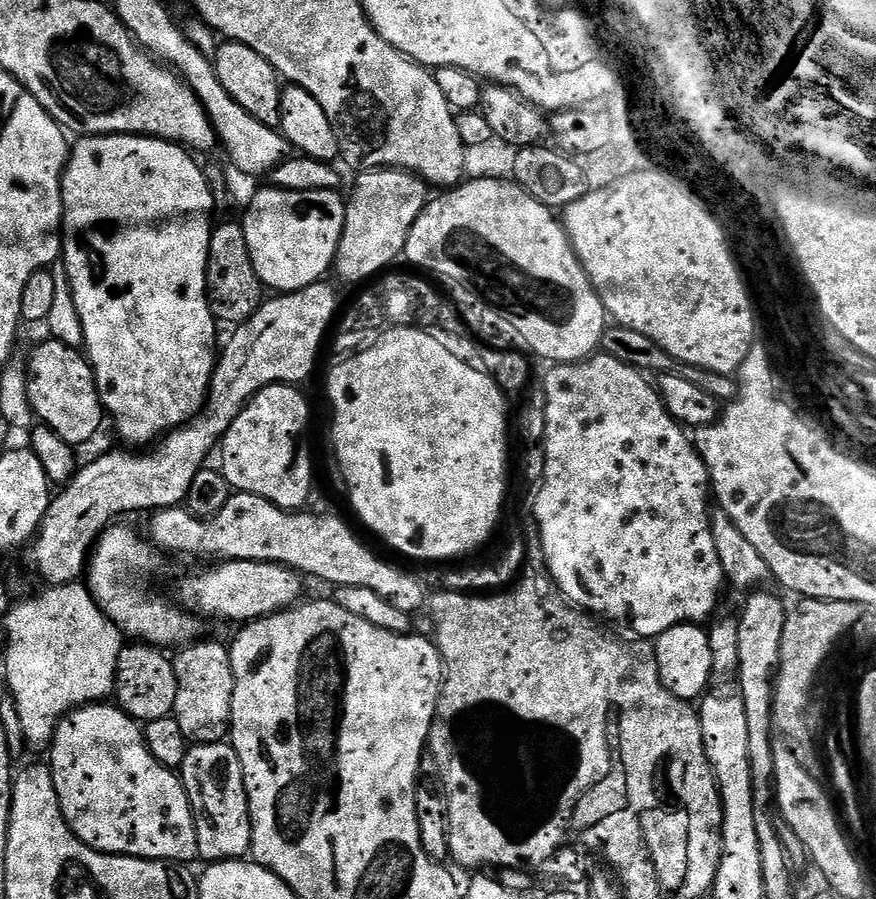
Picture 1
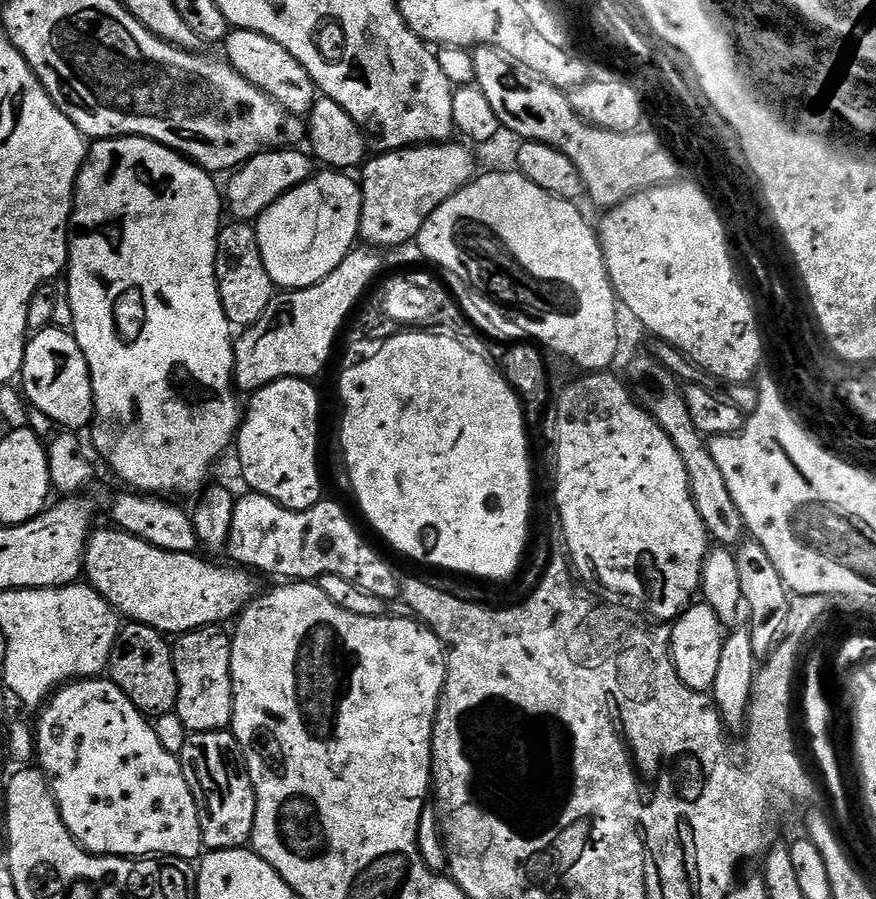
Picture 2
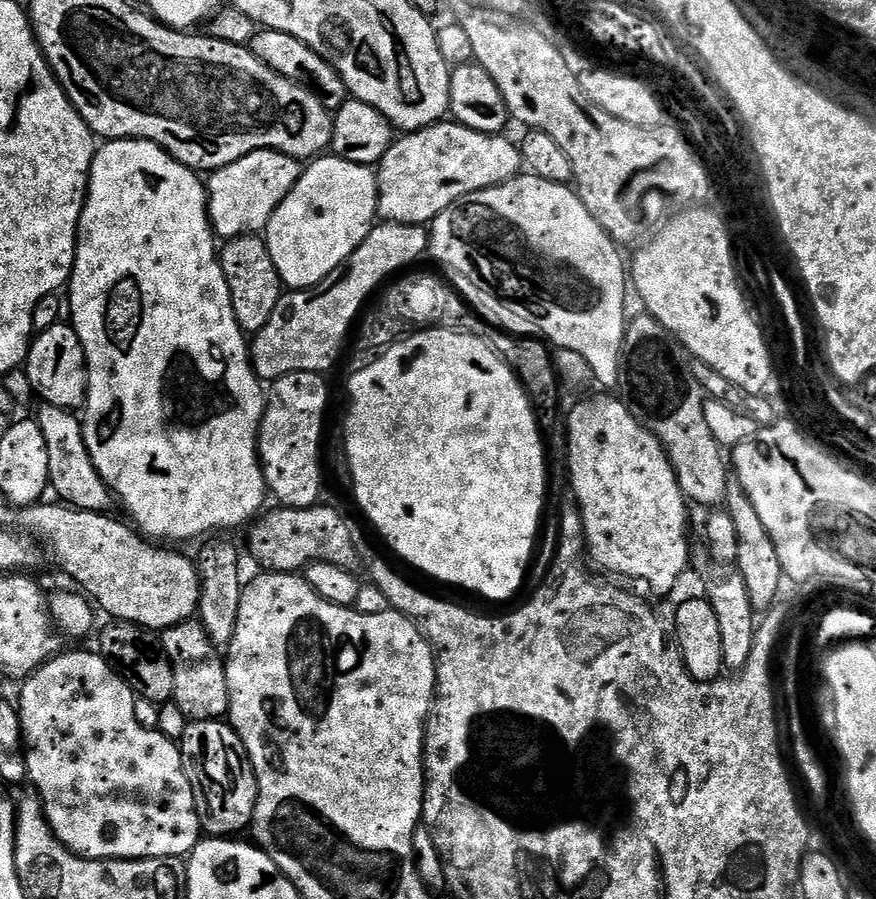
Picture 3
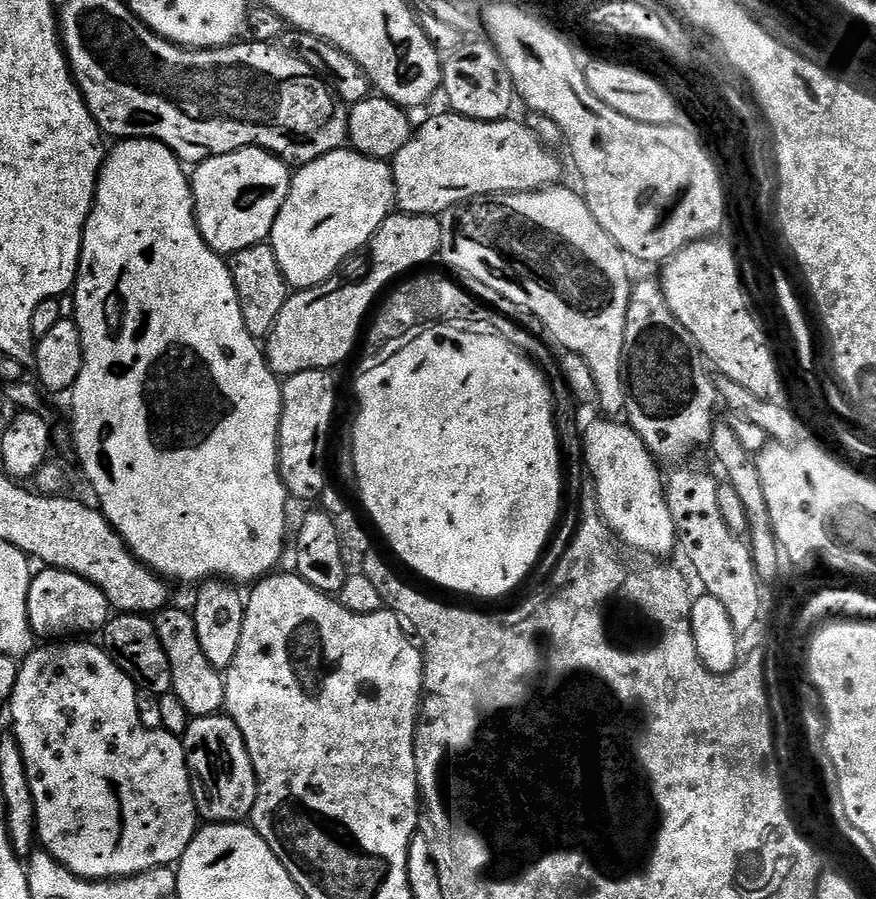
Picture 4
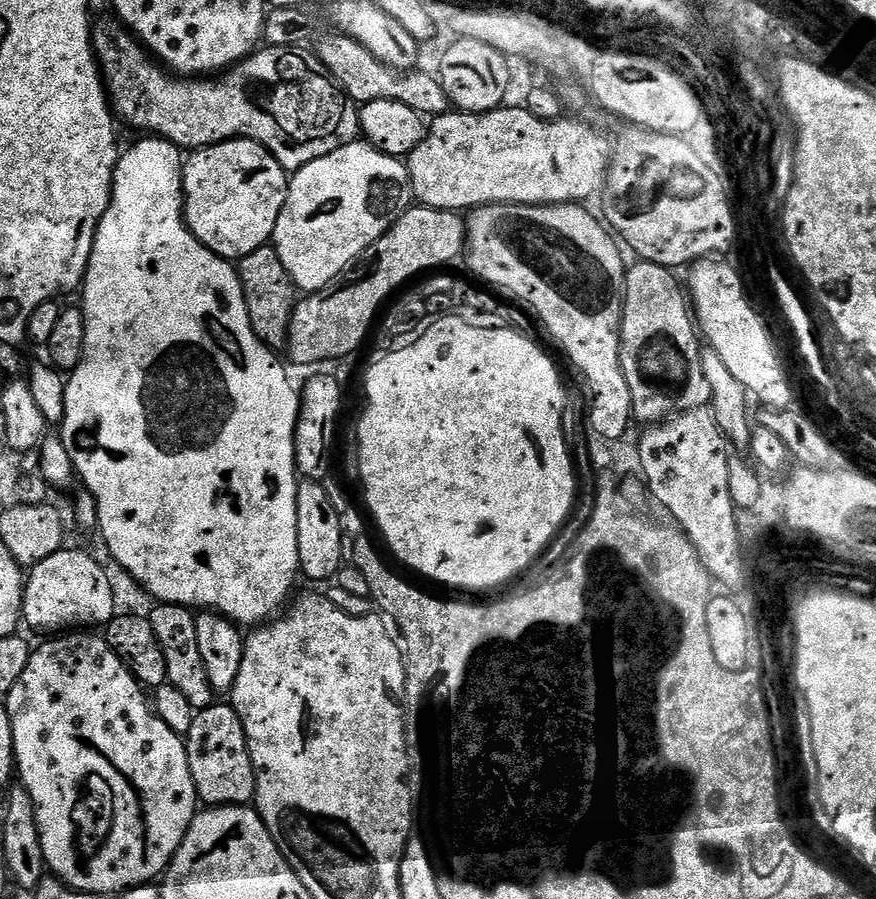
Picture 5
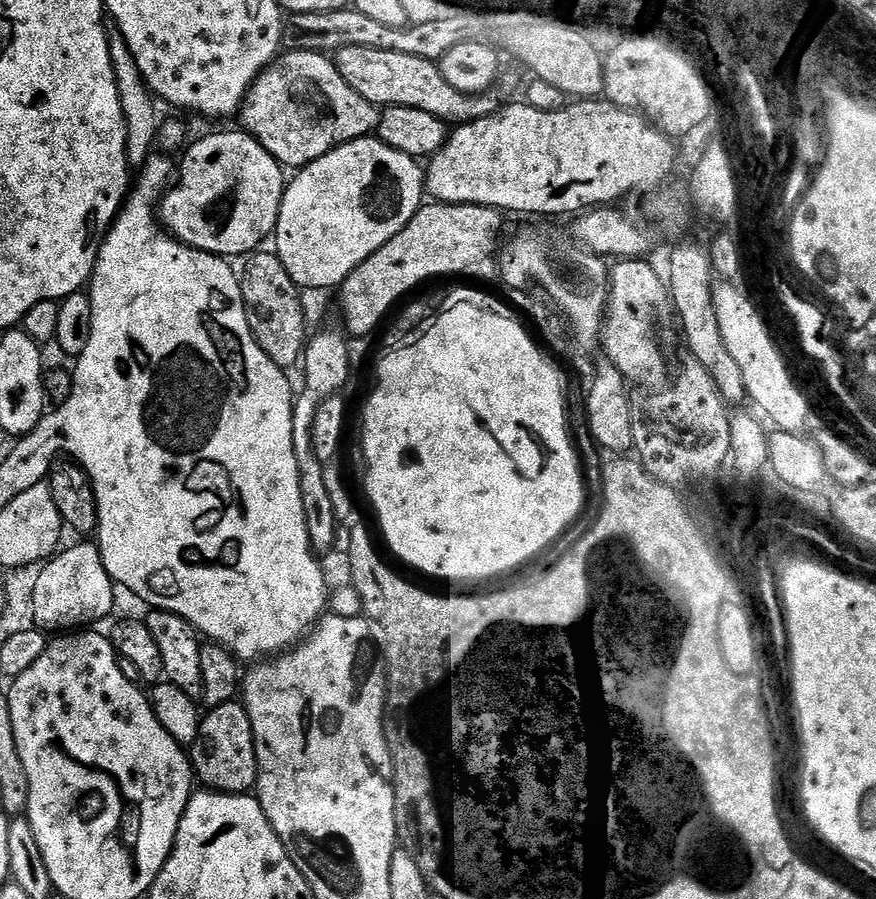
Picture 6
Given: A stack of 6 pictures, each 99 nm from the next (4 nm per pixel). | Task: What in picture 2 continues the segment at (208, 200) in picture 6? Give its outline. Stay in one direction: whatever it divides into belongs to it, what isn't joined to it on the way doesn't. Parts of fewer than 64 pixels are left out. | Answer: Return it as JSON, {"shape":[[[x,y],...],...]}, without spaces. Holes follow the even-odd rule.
{"shape":[[[298,148],[262,150],[231,175],[228,192],[226,188],[226,202],[227,205],[229,202],[235,219],[256,219],[279,197],[311,179],[313,161],[306,152],[304,154],[300,150]]]}

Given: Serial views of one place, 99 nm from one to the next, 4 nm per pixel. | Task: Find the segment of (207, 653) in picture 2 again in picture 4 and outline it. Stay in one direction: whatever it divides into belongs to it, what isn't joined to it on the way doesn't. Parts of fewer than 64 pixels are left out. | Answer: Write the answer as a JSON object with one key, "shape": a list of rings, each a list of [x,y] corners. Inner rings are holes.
{"shape":[[[165,607],[155,613],[154,623],[158,630],[158,638],[166,650],[166,658],[170,658],[170,678],[172,693],[186,706],[189,717],[215,716],[225,711],[224,677],[221,669],[210,666],[202,645],[198,642],[198,626],[194,626],[191,611],[185,608]]]}

